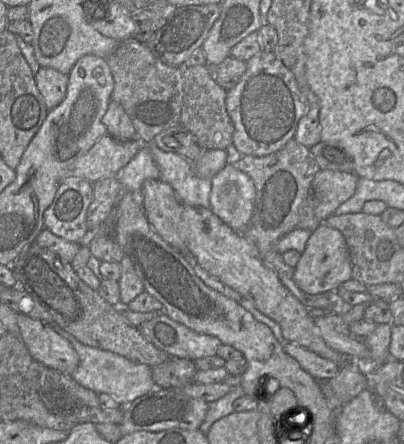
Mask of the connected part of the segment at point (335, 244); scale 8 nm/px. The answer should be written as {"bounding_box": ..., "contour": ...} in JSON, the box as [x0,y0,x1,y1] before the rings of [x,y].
{"bounding_box":[293,222,352,294],"contour":[[[325,222],[311,232],[301,257],[294,267],[293,279],[296,285],[308,294],[335,291],[352,278],[352,264],[343,234]]]}

